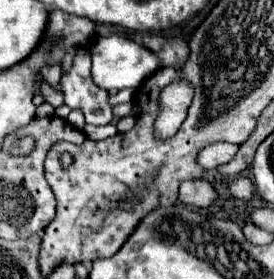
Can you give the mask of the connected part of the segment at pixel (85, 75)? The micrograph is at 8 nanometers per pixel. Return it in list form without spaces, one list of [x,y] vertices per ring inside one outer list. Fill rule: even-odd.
[[[77,50],[73,68],[61,76],[65,104],[85,114],[87,124],[105,126],[113,122],[113,106],[109,104],[109,92],[99,88],[91,78],[89,50]]]

